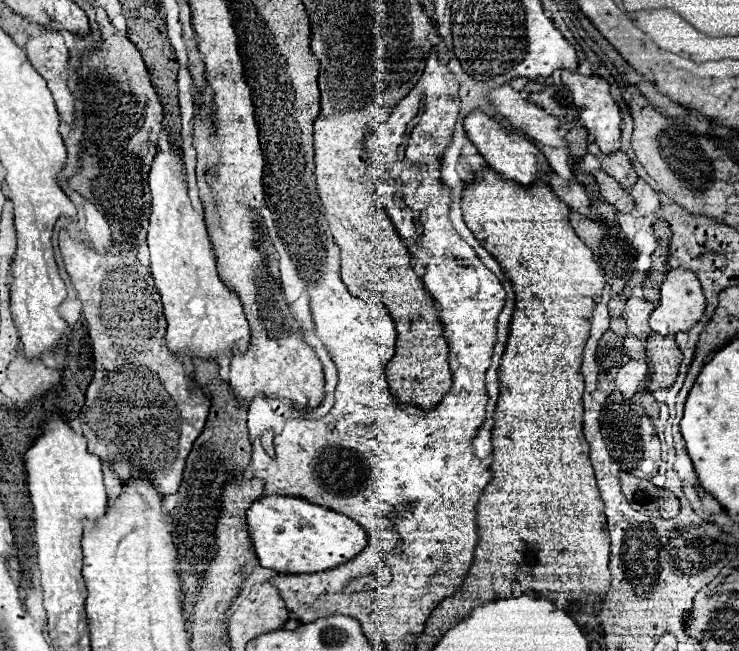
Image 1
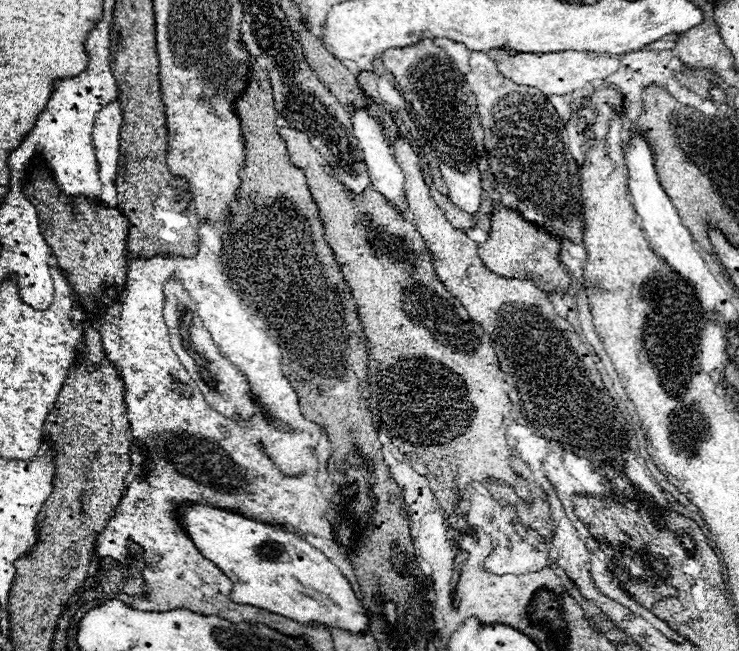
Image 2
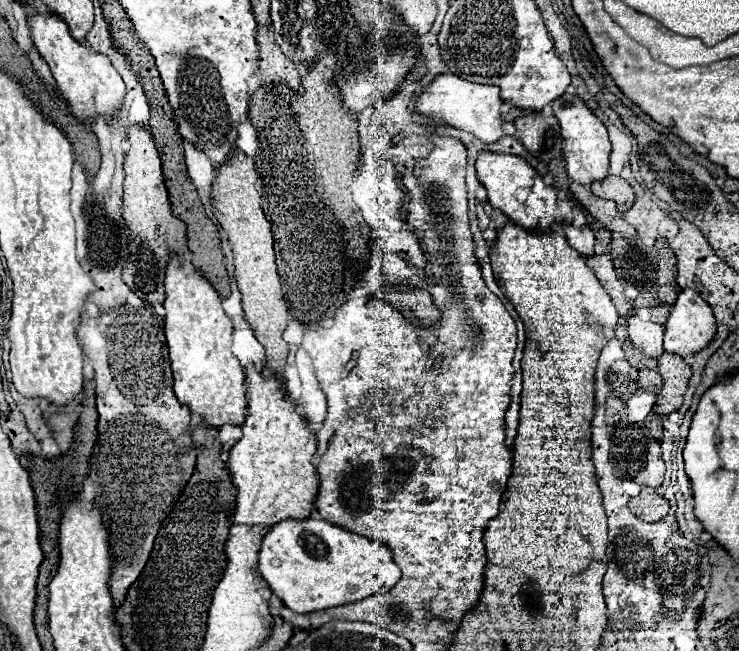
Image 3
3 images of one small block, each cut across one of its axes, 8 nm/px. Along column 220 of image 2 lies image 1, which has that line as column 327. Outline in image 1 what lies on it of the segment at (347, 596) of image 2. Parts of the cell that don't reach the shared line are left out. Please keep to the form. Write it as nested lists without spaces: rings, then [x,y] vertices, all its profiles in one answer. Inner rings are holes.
[[[268,496],[256,500],[246,516],[260,566],[272,568],[278,574],[314,574],[338,568],[352,560],[352,556],[358,556],[368,544],[368,536],[358,522],[308,500]]]

